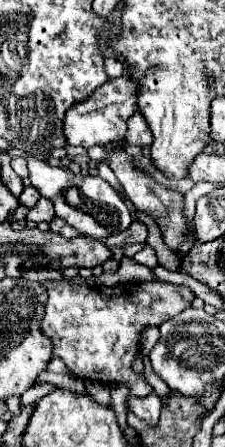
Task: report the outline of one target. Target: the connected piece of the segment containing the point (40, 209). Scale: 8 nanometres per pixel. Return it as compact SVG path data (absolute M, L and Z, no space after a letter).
M41 197L39 201L37 201L37 205L29 211L29 215L27 215L27 221L35 221L35 223L39 223L39 221L53 221L53 217L55 217L55 211L53 211L53 203L49 201L49 199L45 199L45 197Z

